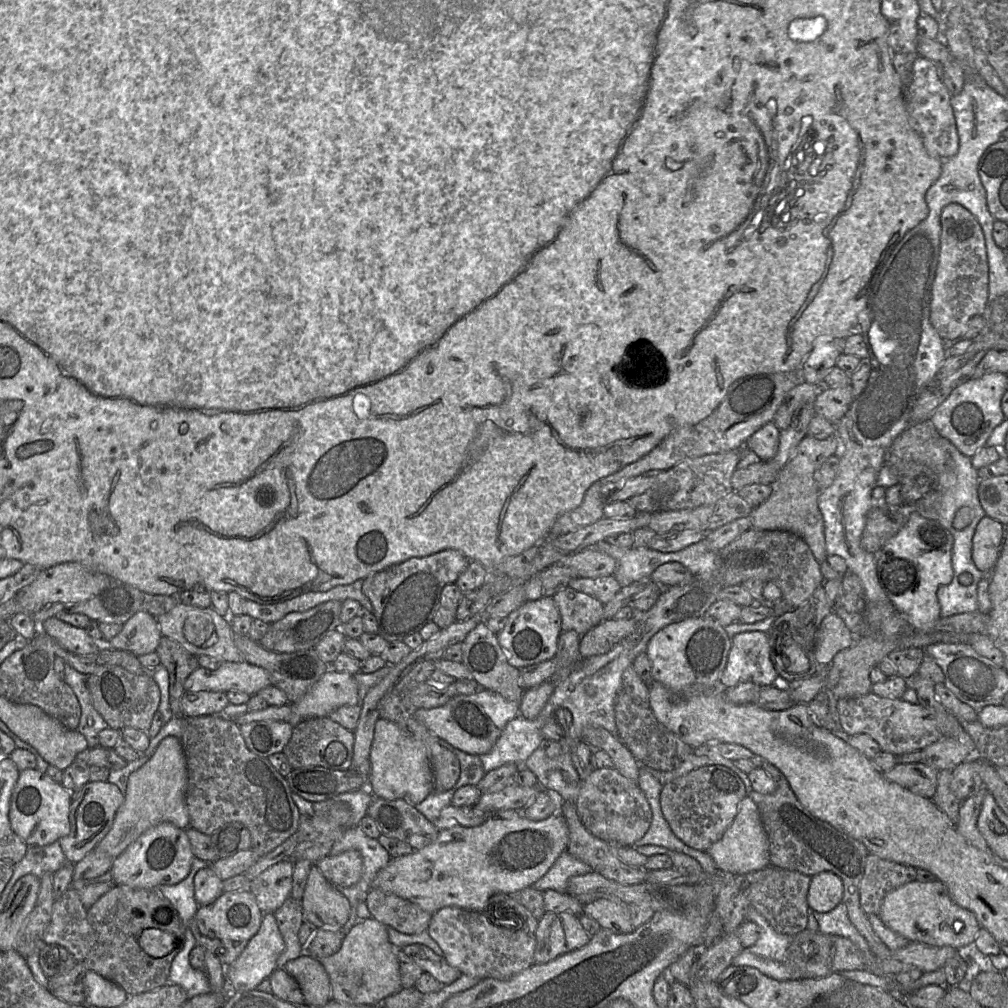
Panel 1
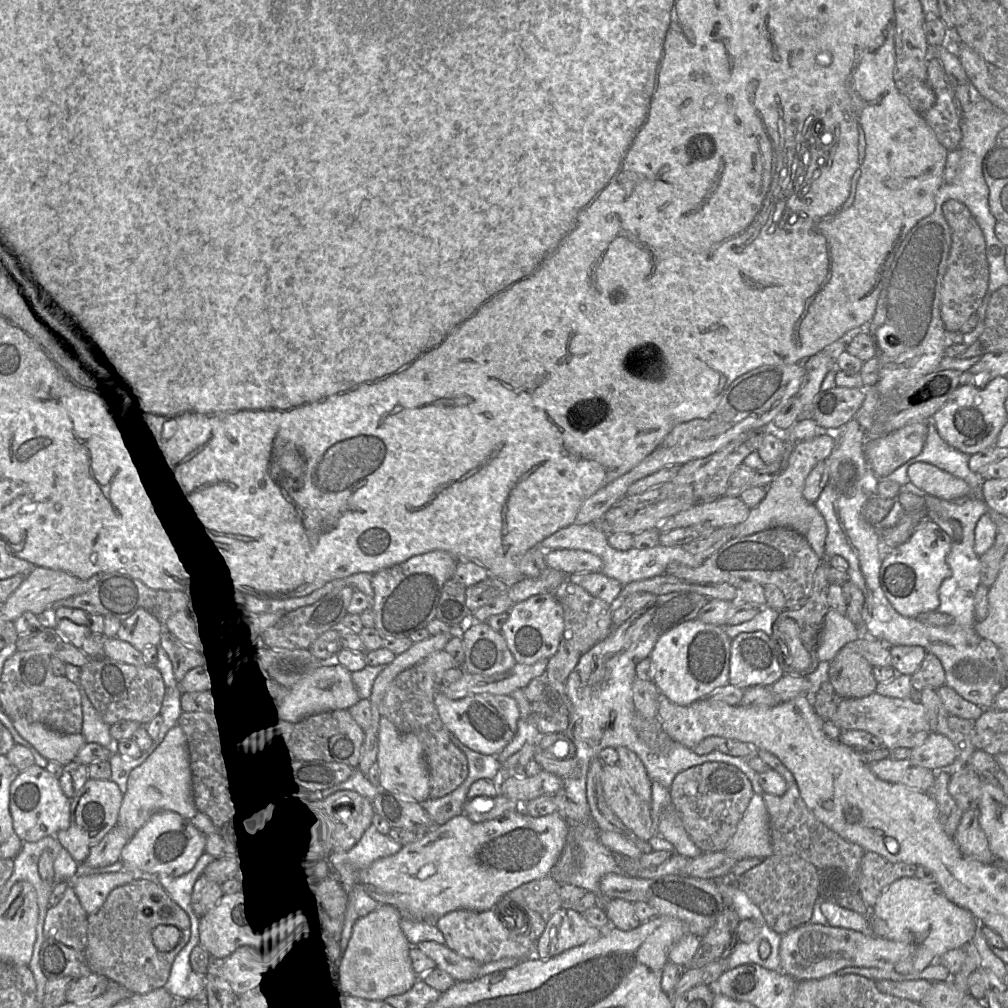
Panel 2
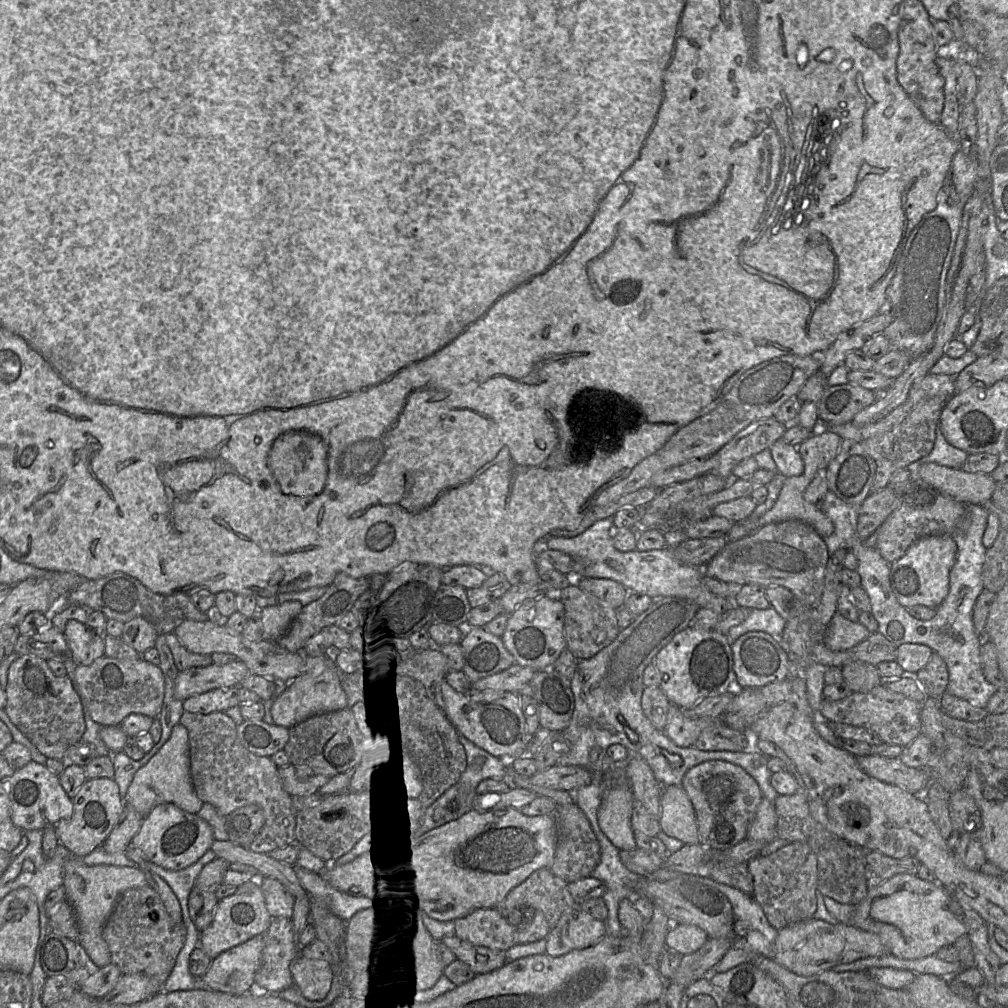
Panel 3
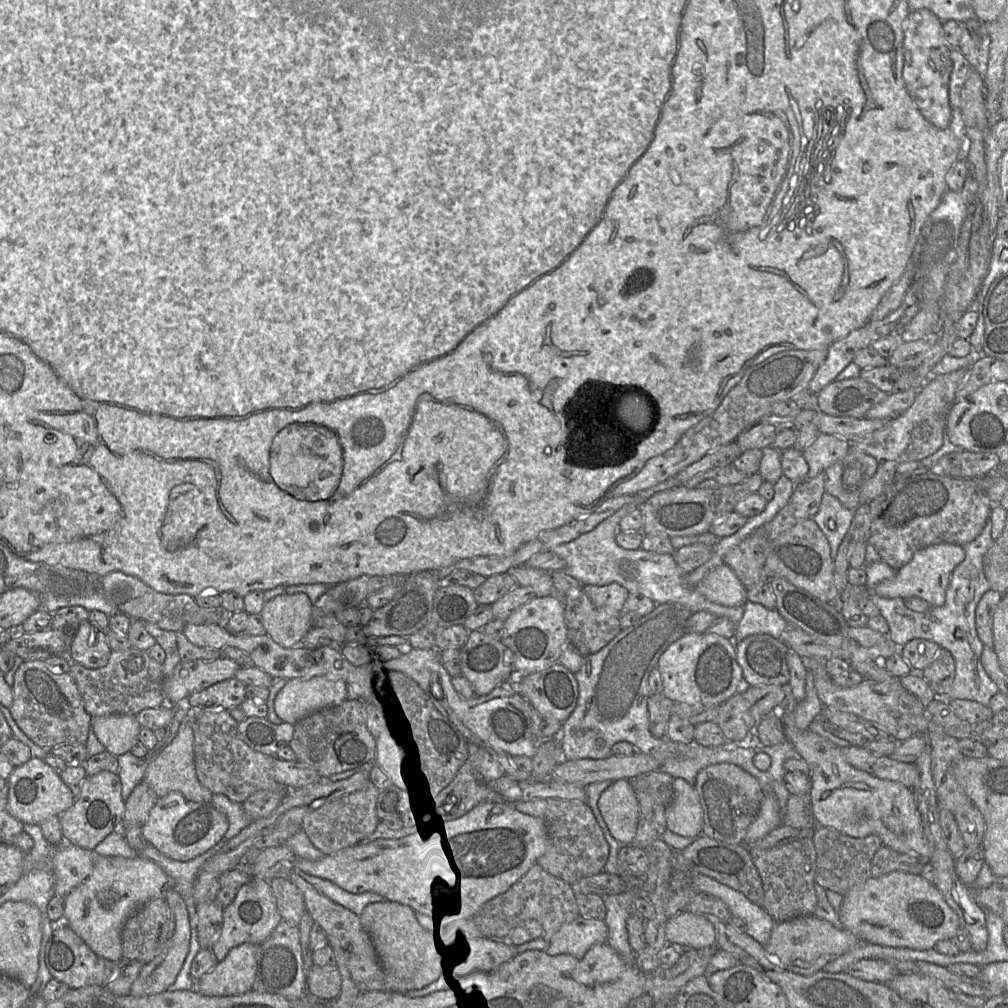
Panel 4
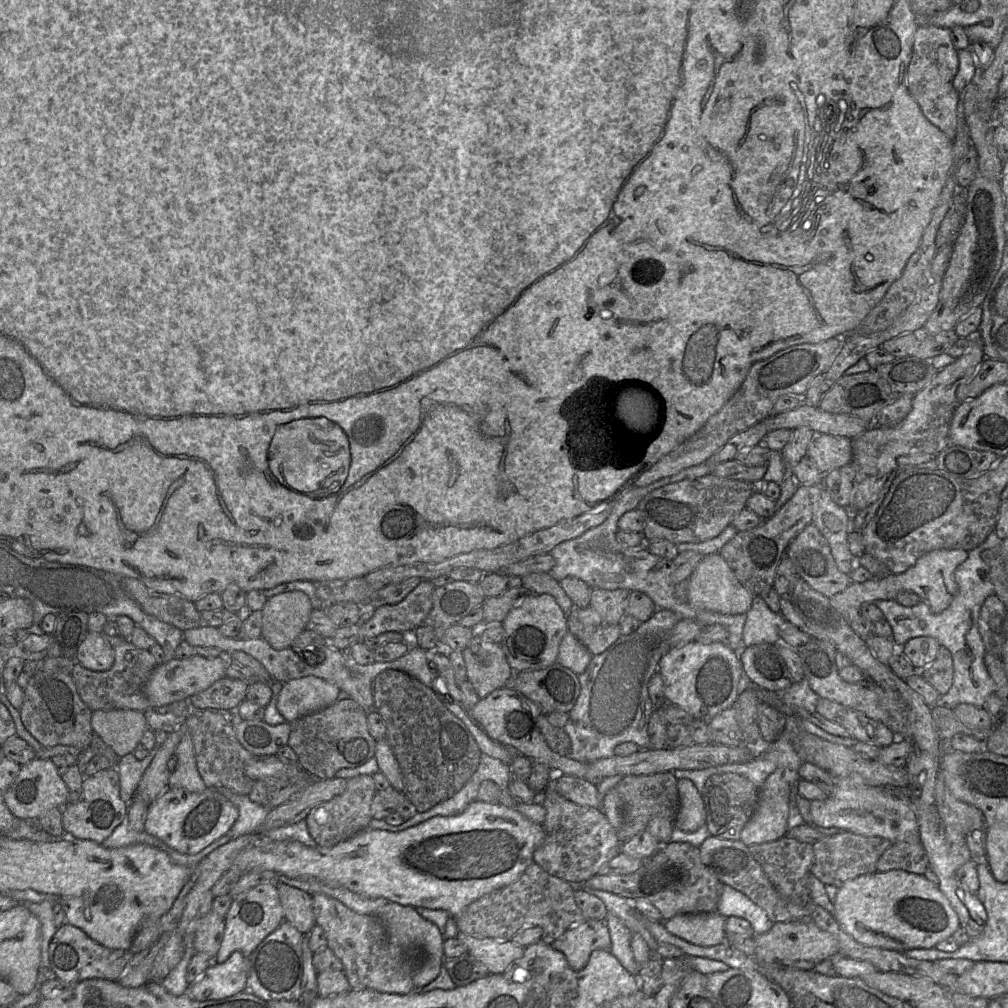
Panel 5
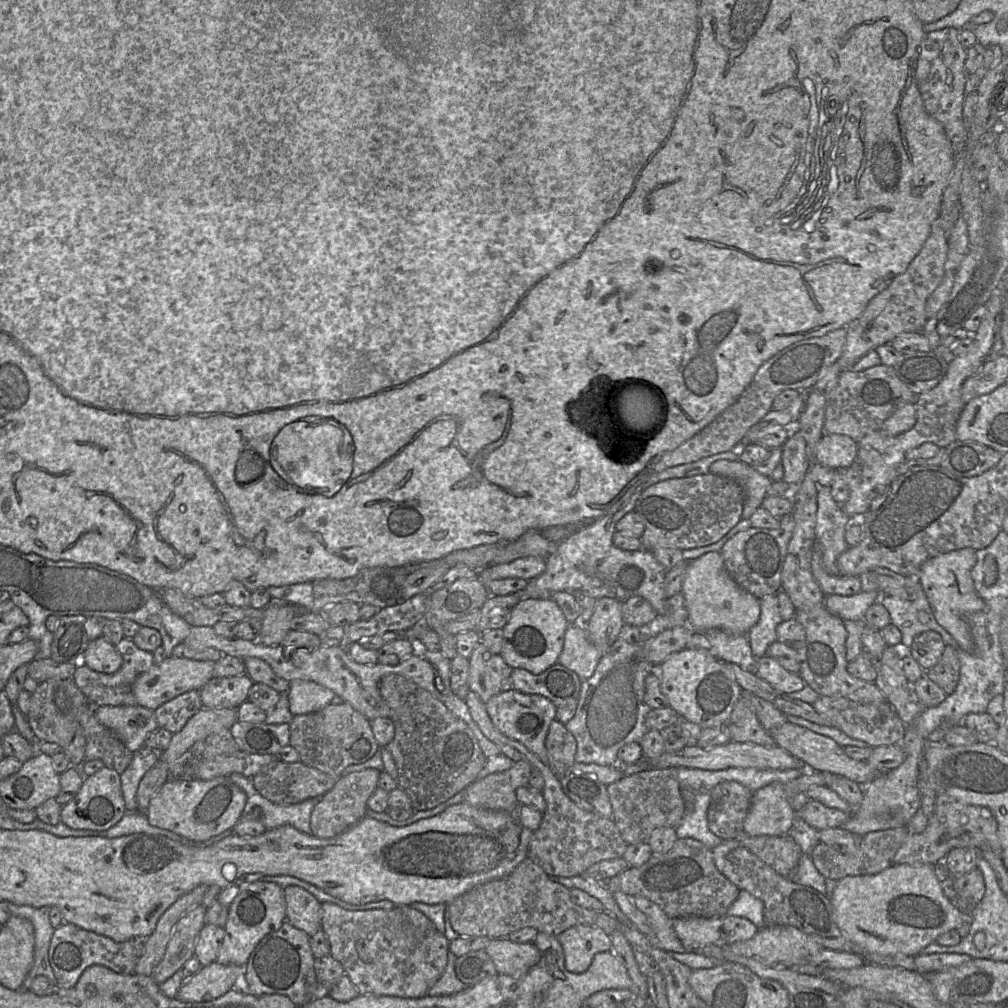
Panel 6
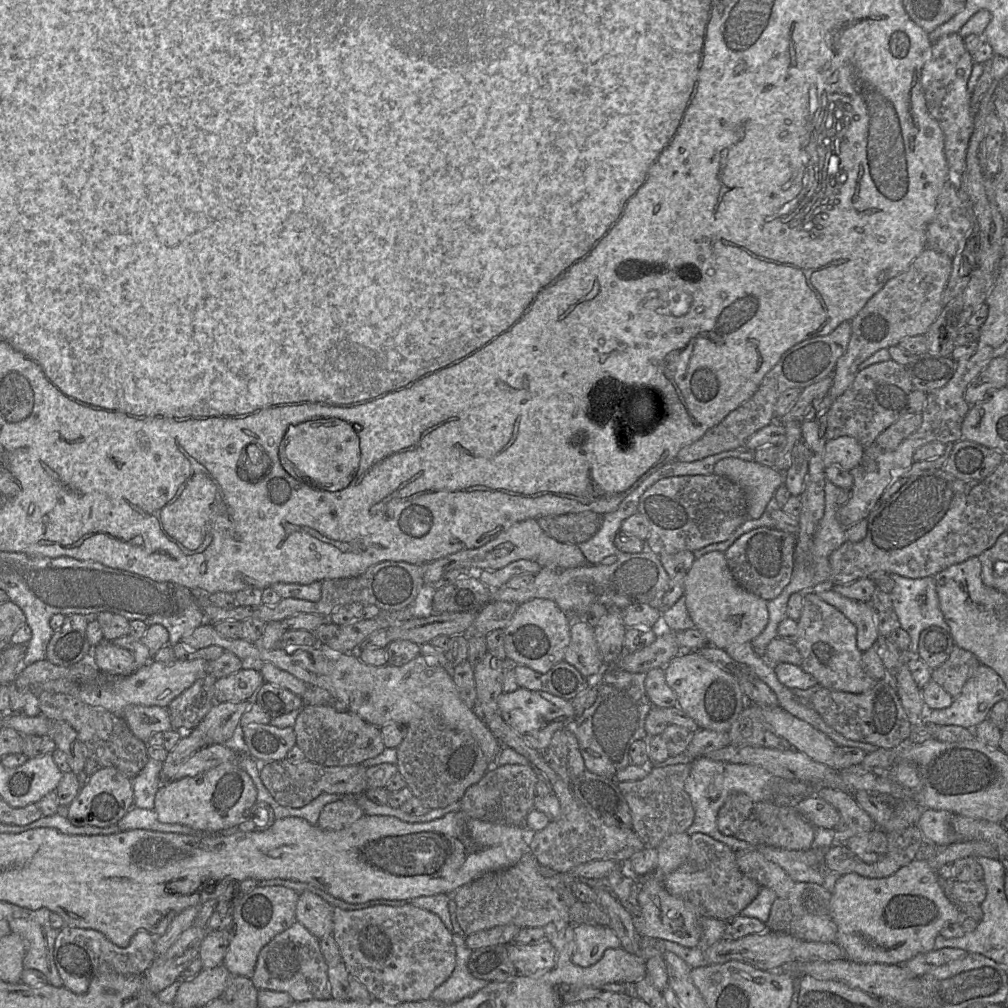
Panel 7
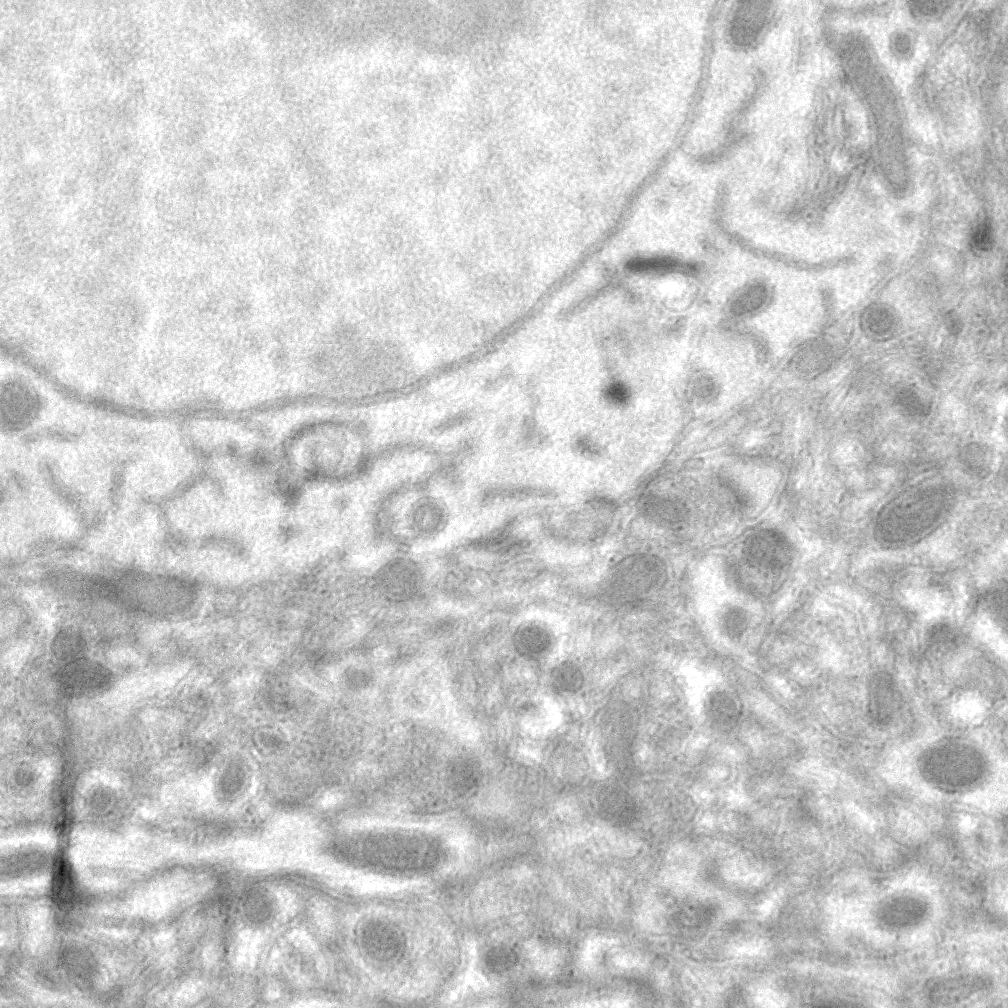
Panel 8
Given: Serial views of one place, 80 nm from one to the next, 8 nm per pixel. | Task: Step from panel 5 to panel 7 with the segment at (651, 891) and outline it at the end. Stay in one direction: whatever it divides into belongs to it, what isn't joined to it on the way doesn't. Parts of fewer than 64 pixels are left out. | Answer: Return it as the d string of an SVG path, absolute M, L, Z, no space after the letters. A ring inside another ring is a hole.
M700 833L690 835L687 859L664 877L663 886L674 897L694 905L702 917L723 921L739 915L761 890L755 880L740 871L734 851Z

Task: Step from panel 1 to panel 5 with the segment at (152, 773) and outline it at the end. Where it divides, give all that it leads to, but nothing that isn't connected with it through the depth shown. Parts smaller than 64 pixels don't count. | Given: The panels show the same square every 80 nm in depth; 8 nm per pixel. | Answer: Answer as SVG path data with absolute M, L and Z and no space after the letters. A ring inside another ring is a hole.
M189 731L184 733L179 742L175 757L177 764L170 774L168 788L179 788L193 793L206 790L208 787L199 774L192 735Z

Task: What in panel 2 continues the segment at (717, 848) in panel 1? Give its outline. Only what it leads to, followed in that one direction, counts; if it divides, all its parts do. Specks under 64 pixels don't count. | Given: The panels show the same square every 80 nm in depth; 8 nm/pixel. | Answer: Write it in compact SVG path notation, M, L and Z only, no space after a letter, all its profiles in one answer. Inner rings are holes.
M755 793L751 798L724 851L738 861L750 857L766 859L773 854L769 813L761 795Z

